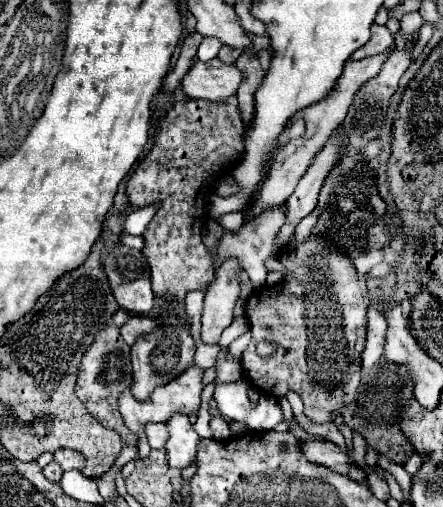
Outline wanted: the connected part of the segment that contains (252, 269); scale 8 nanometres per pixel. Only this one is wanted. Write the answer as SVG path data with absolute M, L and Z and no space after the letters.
M278 204L276 208L264 208L256 218L252 218L250 222L246 222L242 226L242 230L238 234L224 234L224 238L220 240L218 248L216 248L216 256L218 262L222 262L228 256L236 256L242 260L242 268L248 272L252 284L256 288L266 284L266 268L264 268L264 260L270 258L272 254L272 244L276 240L276 234L280 232L280 228L284 226L284 218L286 218L286 206Z

